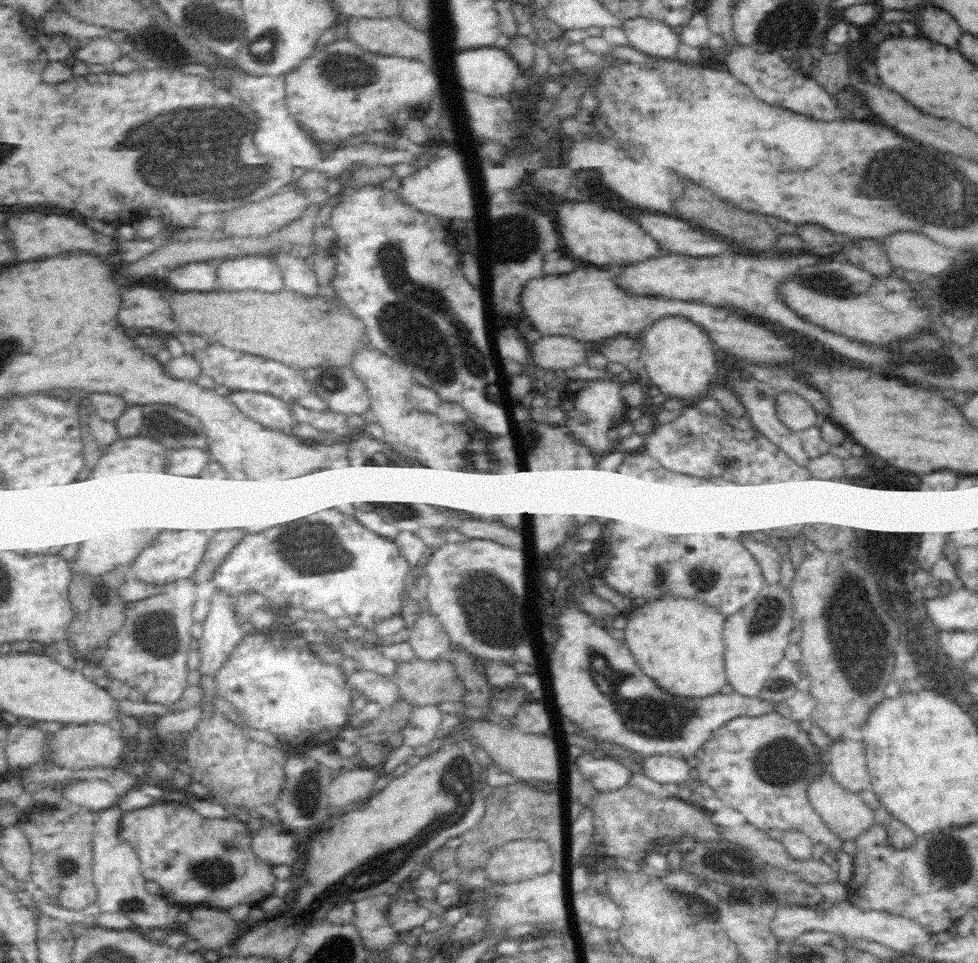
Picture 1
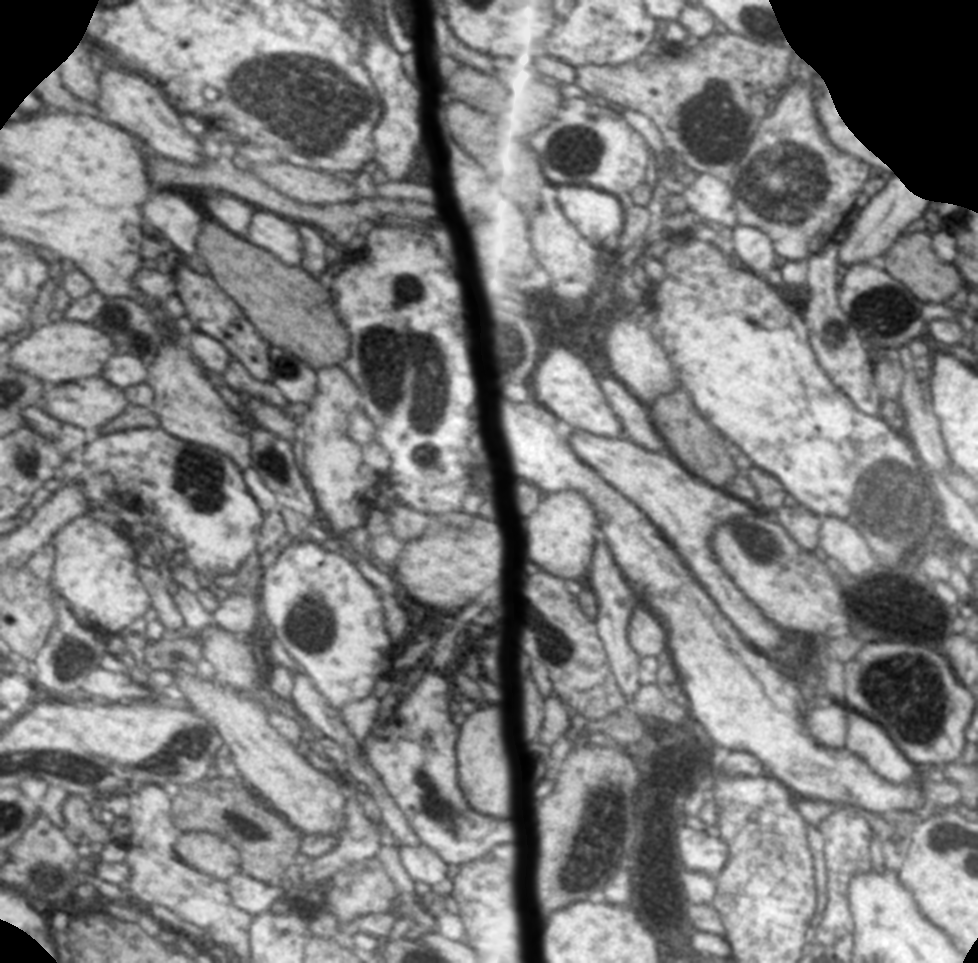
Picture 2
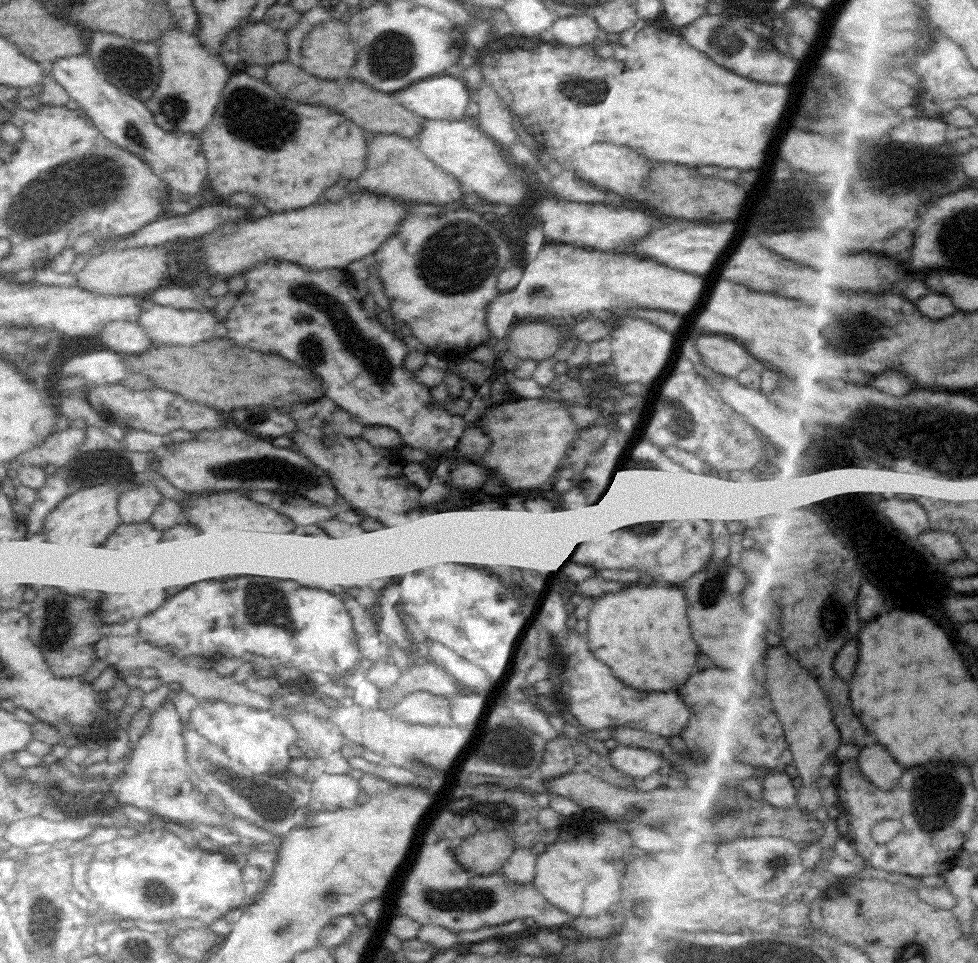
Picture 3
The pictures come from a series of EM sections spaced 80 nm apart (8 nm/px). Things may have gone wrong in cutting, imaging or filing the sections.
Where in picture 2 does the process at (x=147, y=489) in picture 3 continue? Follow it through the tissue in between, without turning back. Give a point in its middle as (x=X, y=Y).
(x=122, y=371)

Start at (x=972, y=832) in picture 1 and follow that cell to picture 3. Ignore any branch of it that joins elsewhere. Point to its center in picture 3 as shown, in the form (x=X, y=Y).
(x=936, y=806)

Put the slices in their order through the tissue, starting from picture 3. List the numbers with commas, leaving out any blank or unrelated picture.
3, 2, 1

